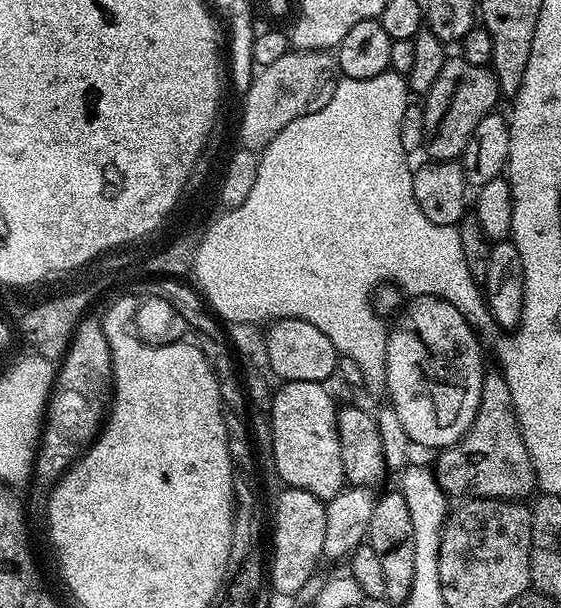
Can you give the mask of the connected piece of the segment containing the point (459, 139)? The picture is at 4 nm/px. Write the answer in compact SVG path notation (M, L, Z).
M448 58L442 70L423 97L424 135L423 151L429 152L433 161L455 161L463 156L466 142L470 142L470 134L474 134L474 126L482 122L482 118L493 115L496 103L502 100L502 93L496 75L491 67L482 64L471 64L463 58Z

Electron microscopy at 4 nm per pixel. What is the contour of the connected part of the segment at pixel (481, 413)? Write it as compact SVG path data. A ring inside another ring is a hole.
M498 370L485 373L478 413L466 434L437 456L436 466L434 465L436 480L451 497L522 500L532 490L535 491L536 473L517 425L509 386Z

